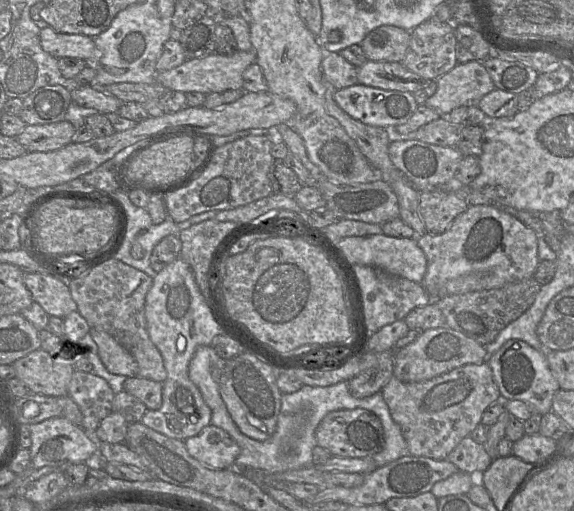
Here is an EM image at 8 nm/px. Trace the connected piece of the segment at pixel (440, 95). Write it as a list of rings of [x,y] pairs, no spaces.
[[[483,61],[458,63],[453,69],[439,77],[436,92],[425,105],[435,109],[441,116],[460,106],[476,105],[496,87]]]

